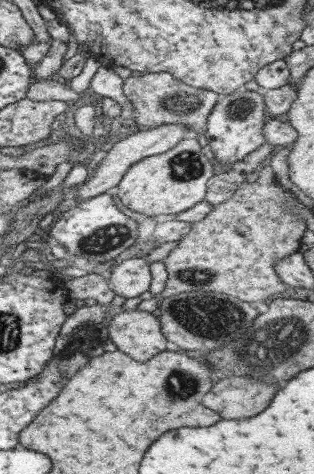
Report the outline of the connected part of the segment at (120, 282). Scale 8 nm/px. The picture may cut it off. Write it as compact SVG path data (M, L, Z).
M123 256L121 262L111 269L111 274L106 281L118 297L128 299L144 293L150 285L150 272L146 258Z

